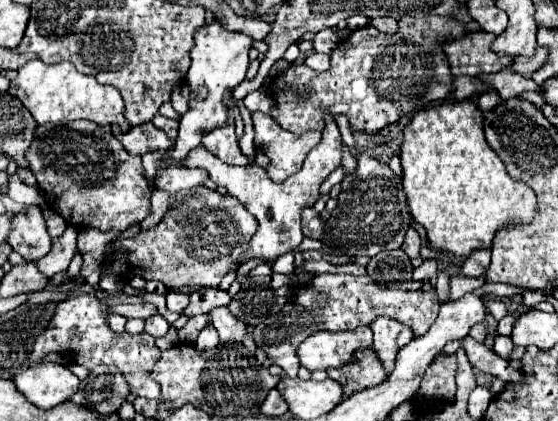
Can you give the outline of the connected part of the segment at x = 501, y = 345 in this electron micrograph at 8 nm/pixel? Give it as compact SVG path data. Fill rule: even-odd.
M497 336L497 338L495 338L493 350L495 350L501 358L511 360L511 352L513 352L513 348L515 348L515 344L513 344L513 340L511 340L509 336Z

